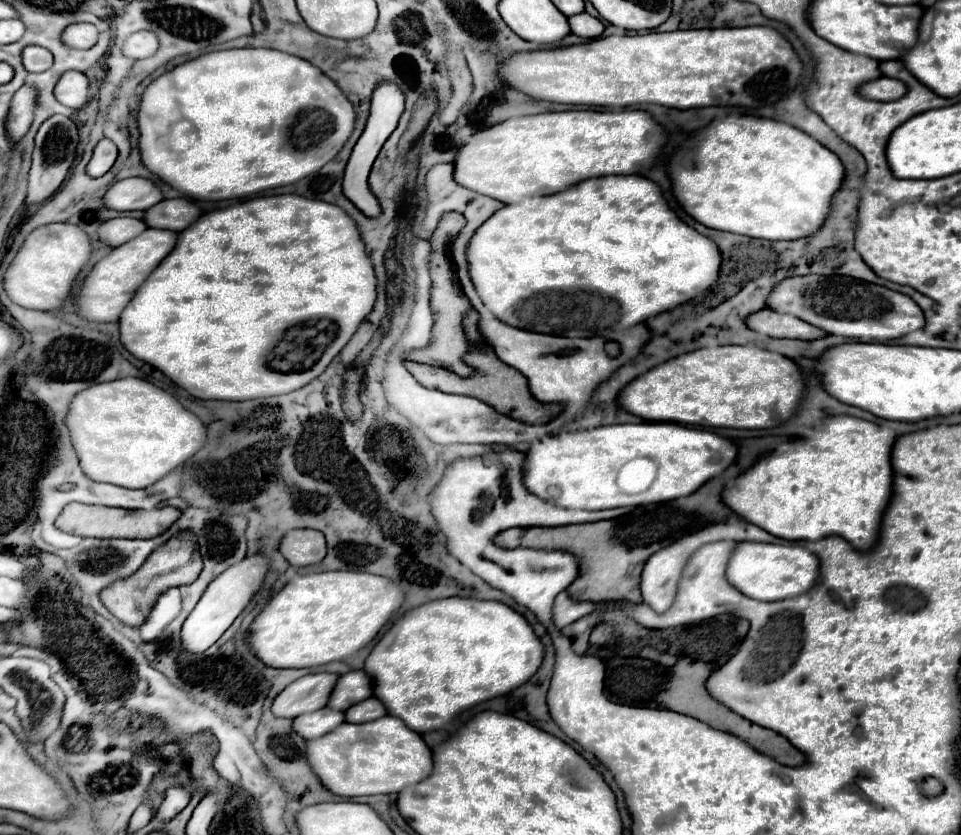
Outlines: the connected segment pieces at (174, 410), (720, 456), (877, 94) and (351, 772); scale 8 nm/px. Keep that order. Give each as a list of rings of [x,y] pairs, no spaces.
[[[119,378],[119,380],[111,380],[111,382],[105,382],[105,384],[93,384],[93,388],[85,388],[81,390],[79,394],[75,394],[75,398],[71,400],[69,404],[69,412],[65,416],[65,424],[69,428],[69,436],[71,436],[71,442],[73,442],[73,448],[75,448],[75,454],[79,458],[79,466],[83,470],[83,474],[95,482],[109,482],[109,484],[115,484],[115,486],[123,486],[123,488],[147,488],[151,484],[155,484],[161,476],[169,474],[173,468],[181,466],[187,458],[191,458],[203,444],[205,444],[205,436],[207,436],[207,426],[201,424],[201,420],[191,414],[189,410],[185,410],[169,392],[153,386],[151,382],[147,380],[141,380],[141,378]]]
[[[641,422],[621,426],[597,426],[573,432],[561,430],[559,434],[545,436],[545,440],[535,440],[525,452],[525,488],[553,506],[579,510],[655,504],[689,496],[701,484],[711,480],[713,476],[719,476],[735,460],[737,446],[715,432],[688,427],[674,422]]]
[[[877,78],[877,80],[871,80],[871,82],[865,82],[861,84],[859,88],[859,96],[867,98],[867,100],[879,100],[879,102],[889,102],[889,100],[897,100],[905,94],[905,84],[899,82],[899,80],[893,80],[893,78]]]
[[[389,714],[365,724],[341,724],[317,740],[307,740],[305,760],[309,760],[325,788],[343,798],[393,794],[423,780],[433,768],[431,750],[423,738]]]

